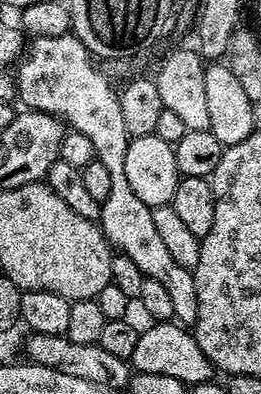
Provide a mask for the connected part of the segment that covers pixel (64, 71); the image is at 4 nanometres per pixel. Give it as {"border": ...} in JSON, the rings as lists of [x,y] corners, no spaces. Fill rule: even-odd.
{"border":[[[73,34],[56,38],[33,37],[25,49],[24,59],[17,65],[16,79],[18,100],[27,109],[47,112],[65,122],[73,131],[88,134],[96,150],[118,148],[114,153],[101,153],[100,156],[112,178],[112,190],[108,198],[101,200],[102,234],[121,255],[132,258],[145,279],[164,282],[164,290],[168,290],[172,298],[174,320],[183,326],[193,326],[198,313],[193,271],[178,265],[168,254],[168,249],[164,247],[164,241],[160,239],[160,233],[152,222],[154,209],[136,198],[132,185],[128,183],[128,174],[124,174],[124,158],[118,150],[128,147],[132,137],[124,130],[118,92],[111,79],[102,73],[84,42],[80,42],[80,38]]]}

